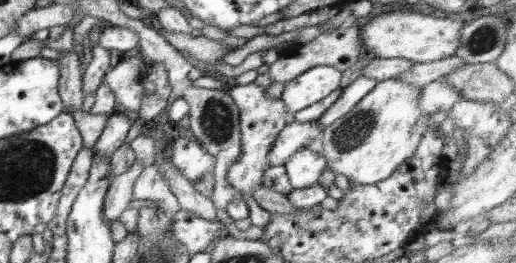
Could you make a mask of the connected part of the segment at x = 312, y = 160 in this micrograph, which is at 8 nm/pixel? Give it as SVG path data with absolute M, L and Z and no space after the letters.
M302 149L289 158L285 168L292 189L304 189L318 184L322 172L327 168L327 161L312 150Z

